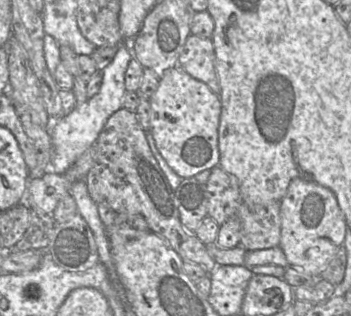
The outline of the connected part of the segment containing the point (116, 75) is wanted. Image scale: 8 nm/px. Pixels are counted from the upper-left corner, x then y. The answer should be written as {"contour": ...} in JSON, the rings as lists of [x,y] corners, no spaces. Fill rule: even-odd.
{"contour":[[[119,45],[113,61],[101,72],[100,91],[87,102],[77,105],[65,118],[51,118],[52,157],[46,173],[65,174],[86,150],[94,146],[108,118],[123,108],[123,97],[126,94],[125,72],[132,58],[133,53],[124,45]]]}

